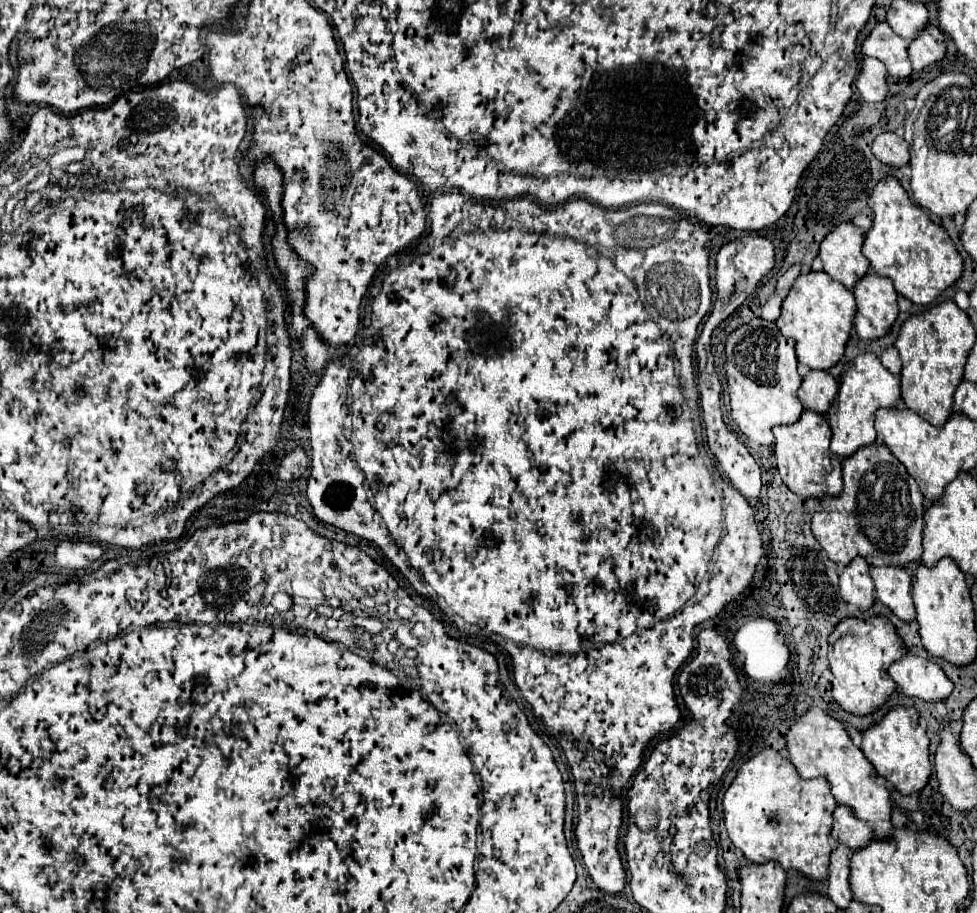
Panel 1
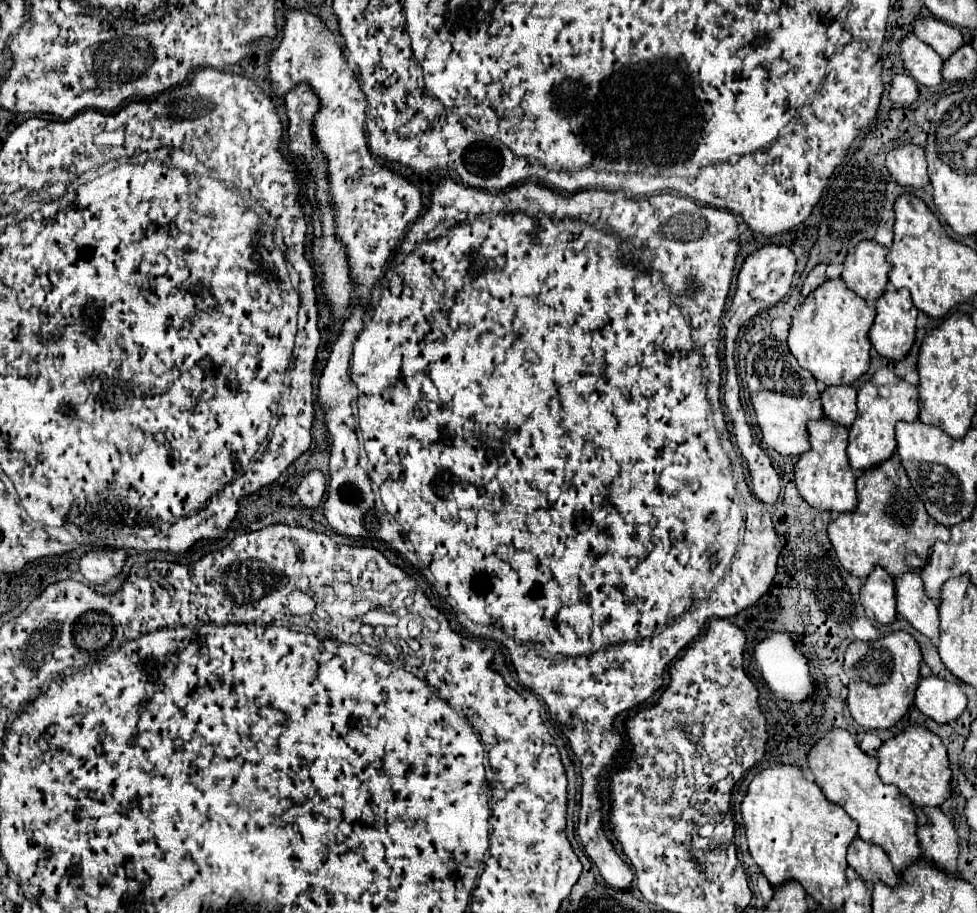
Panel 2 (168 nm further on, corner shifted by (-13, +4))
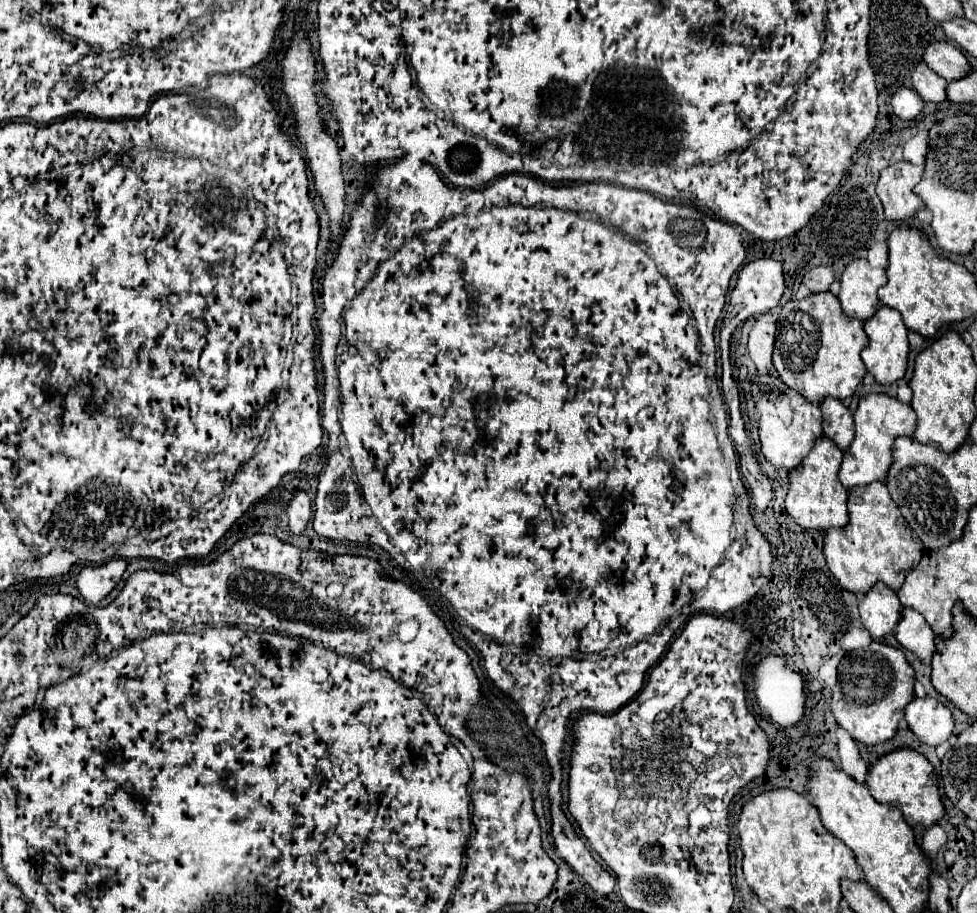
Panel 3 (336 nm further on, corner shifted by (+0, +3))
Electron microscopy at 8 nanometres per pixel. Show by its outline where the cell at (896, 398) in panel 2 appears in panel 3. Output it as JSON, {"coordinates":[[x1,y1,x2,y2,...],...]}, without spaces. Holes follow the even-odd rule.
{"coordinates":[[871,393,865,399,861,399,857,411,855,411,855,439,847,453,843,455,843,465,839,471,839,479,843,487,849,491,853,487,863,487,873,481,885,481,887,471,891,465,891,447,897,437,913,437,913,431,917,427,917,415,911,409,911,405,901,403,895,397]]}

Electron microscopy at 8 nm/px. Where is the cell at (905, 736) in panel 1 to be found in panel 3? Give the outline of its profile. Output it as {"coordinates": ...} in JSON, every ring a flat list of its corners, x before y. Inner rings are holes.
{"coordinates":[[897,749,893,753,881,757,877,761,877,765,869,769,865,783,875,801,901,809,905,815,905,821,911,827,915,827,915,825,931,827,945,813,941,797,939,797,937,775,933,771,933,765,913,749]]}

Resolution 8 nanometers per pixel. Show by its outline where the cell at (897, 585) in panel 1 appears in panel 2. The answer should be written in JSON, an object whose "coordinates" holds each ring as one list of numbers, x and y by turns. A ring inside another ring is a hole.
{"coordinates":[[910,570,894,578,896,586,896,610,906,618,918,632,928,638,938,638,938,606,928,600,918,570]]}

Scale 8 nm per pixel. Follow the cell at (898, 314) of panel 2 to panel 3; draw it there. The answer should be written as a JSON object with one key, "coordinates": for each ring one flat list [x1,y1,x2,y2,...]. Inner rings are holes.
{"coordinates":[[879,307,877,313,865,323,865,333,869,337,869,347,863,349,861,359,867,367,867,371,875,377,877,383,881,385,891,385,899,379,905,377,907,371,907,353,909,353,909,343,907,343,907,329,897,311,891,311,889,307]]}

